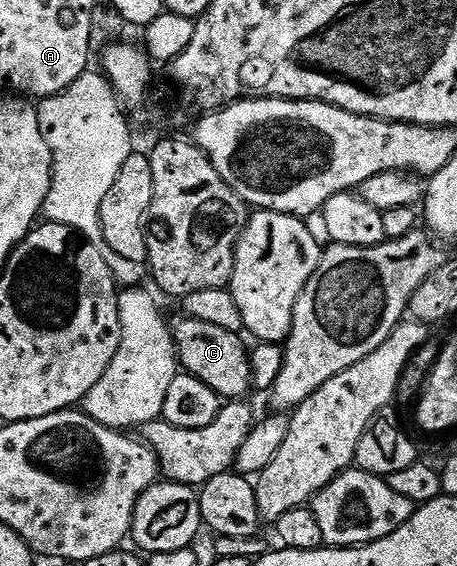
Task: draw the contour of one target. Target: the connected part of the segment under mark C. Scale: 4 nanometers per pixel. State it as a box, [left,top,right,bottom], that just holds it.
[174,317,252,399]

